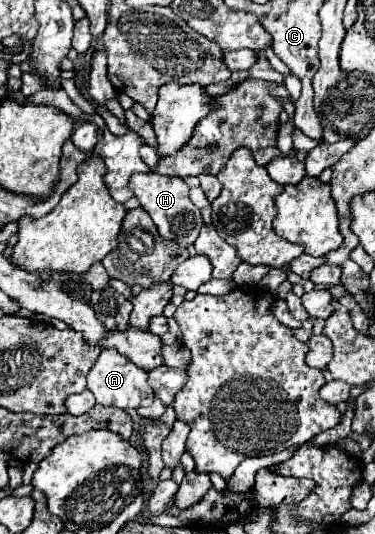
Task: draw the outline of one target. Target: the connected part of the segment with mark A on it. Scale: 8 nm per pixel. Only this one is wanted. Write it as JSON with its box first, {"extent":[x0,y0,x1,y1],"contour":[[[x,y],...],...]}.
{"extent":[88,349,154,409],"contour":[[[102,349],[98,361],[88,373],[88,389],[94,393],[100,405],[112,405],[120,409],[130,407],[148,407],[154,399],[152,387],[148,385],[148,371],[136,367],[128,357],[120,355],[114,349]]]}

